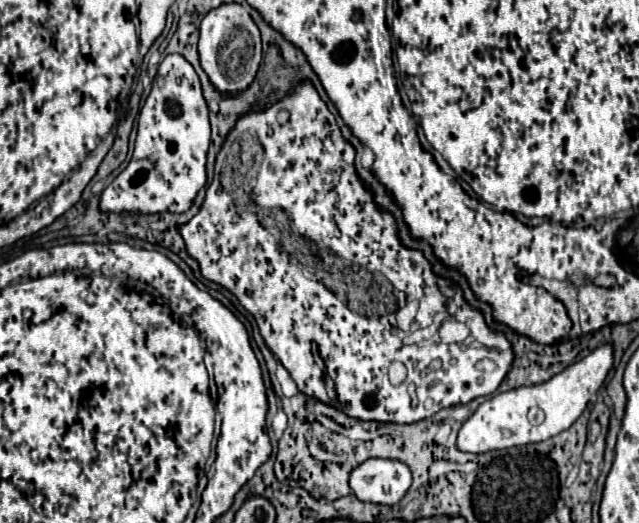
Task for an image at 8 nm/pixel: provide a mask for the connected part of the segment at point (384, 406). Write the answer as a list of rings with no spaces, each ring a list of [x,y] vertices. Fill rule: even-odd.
[[[297,80],[297,88],[293,88],[293,92],[289,92],[289,96],[283,96],[279,102],[275,102],[269,108],[265,108],[263,112],[255,112],[255,110],[245,112],[237,120],[233,130],[227,134],[222,149],[216,157],[213,184],[207,188],[205,202],[199,208],[199,212],[195,214],[195,218],[191,218],[187,224],[181,226],[181,236],[185,240],[187,254],[199,262],[203,278],[207,278],[211,282],[217,282],[217,284],[225,286],[227,290],[231,290],[239,298],[239,302],[253,314],[265,344],[275,354],[275,358],[289,370],[289,374],[295,380],[297,388],[309,398],[315,398],[315,400],[319,400],[319,402],[323,402],[327,406],[335,406],[337,410],[341,410],[349,418],[375,420],[375,422],[395,422],[395,424],[413,424],[413,422],[431,418],[435,412],[439,412],[443,408],[457,406],[457,404],[467,404],[467,402],[471,402],[471,400],[475,400],[479,396],[493,394],[501,386],[501,382],[505,380],[509,370],[513,368],[513,362],[515,362],[513,344],[507,340],[507,336],[503,332],[495,332],[495,330],[491,330],[485,324],[483,312],[475,310],[473,306],[467,304],[467,300],[463,298],[463,290],[457,284],[455,286],[451,284],[451,288],[445,288],[445,294],[441,292],[443,278],[433,272],[433,268],[431,268],[429,260],[423,256],[423,252],[403,246],[399,236],[397,236],[397,226],[395,226],[393,214],[381,212],[379,206],[373,202],[373,194],[367,188],[359,188],[359,186],[365,186],[365,184],[361,182],[353,160],[355,160],[355,148],[341,136],[341,130],[339,130],[339,126],[335,122],[335,116],[327,110],[327,104],[321,100],[321,96],[315,90],[313,82],[311,80]],[[249,136],[257,136],[257,142],[261,144],[261,150],[251,150],[249,152]],[[249,158],[261,162],[261,166],[257,166],[255,170],[249,170]],[[411,300],[419,300],[419,312],[417,312],[417,318],[415,318],[415,324],[413,324],[411,330],[415,330],[415,326],[417,328],[425,328],[425,326],[419,326],[421,310],[429,318],[433,318],[437,312],[449,312],[449,316],[453,316],[455,320],[465,322],[469,326],[471,336],[467,338],[467,342],[475,342],[475,344],[443,344],[443,342],[439,342],[439,336],[435,334],[433,338],[419,342],[419,346],[417,344],[415,346],[403,346],[401,338],[407,336],[407,332],[389,332],[389,318],[385,318],[385,316],[395,314],[401,306],[405,306]],[[395,360],[403,362],[407,366],[407,370],[409,370],[407,380],[401,386],[397,386],[397,388],[391,386],[389,378],[387,378],[387,370],[389,370],[391,362],[395,362]],[[481,360],[491,360],[495,366],[475,366]]]

